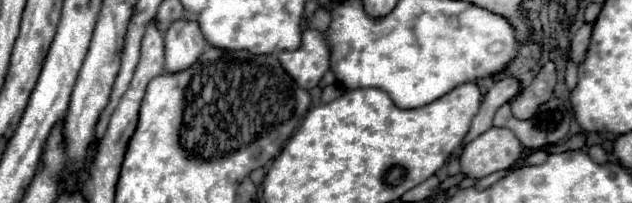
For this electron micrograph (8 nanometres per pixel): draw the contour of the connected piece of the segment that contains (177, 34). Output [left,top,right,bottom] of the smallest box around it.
[164,17,206,71]

